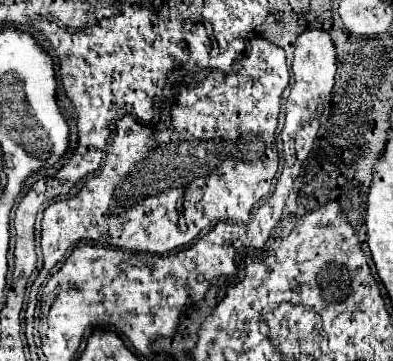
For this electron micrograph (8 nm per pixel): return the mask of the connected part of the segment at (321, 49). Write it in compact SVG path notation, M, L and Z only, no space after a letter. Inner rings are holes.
M306 30L298 36L298 40L294 44L292 72L294 72L294 86L290 90L292 110L290 110L290 96L288 96L286 122L280 132L280 138L284 144L284 164L302 164L304 158L312 150L320 126L320 116L324 112L324 108L328 106L320 105L320 103L328 104L330 102L334 76L336 76L336 48L334 48L328 32Z

